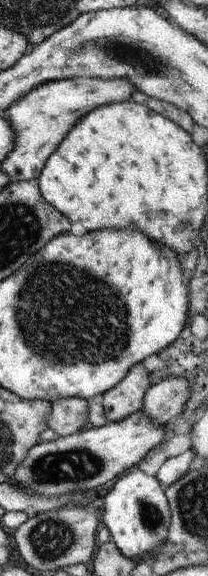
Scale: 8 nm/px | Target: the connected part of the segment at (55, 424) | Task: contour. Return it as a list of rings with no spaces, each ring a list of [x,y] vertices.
[[[76,397],[58,399],[51,403],[52,408],[47,417],[47,427],[59,436],[73,435],[86,425],[88,403]]]

